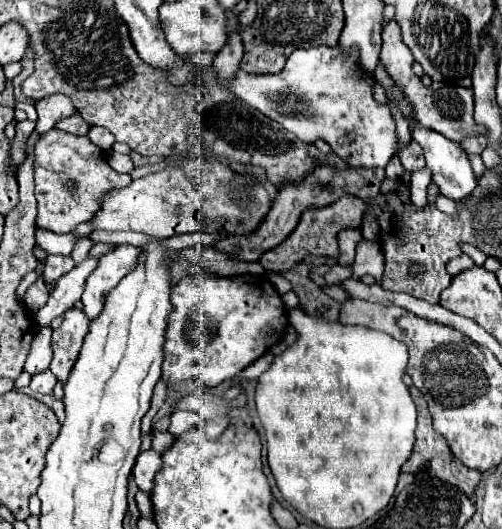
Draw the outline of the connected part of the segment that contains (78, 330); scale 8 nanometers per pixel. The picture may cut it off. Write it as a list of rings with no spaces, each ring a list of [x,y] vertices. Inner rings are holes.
[[[70,308],[64,314],[64,320],[58,330],[52,330],[52,364],[50,370],[58,382],[66,384],[68,374],[80,354],[84,336],[88,334],[88,318],[82,310]]]

